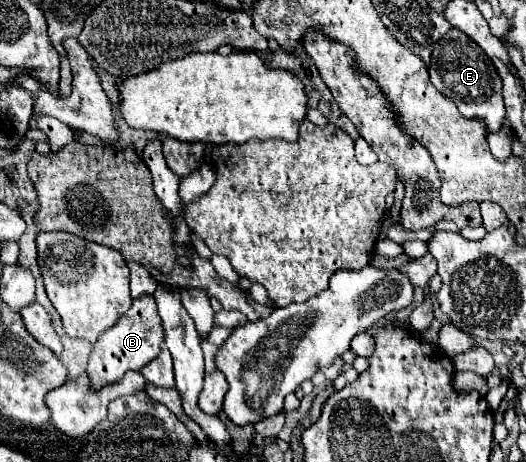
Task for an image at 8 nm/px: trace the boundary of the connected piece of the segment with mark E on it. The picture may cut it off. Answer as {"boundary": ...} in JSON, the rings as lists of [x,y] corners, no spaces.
{"boundary":[[[452,28],[434,44],[428,74],[430,74],[430,82],[448,100],[456,104],[458,112],[464,118],[482,120],[488,126],[488,132],[498,132],[502,128],[502,122],[506,116],[504,116],[504,96],[502,96],[500,76],[492,60],[484,56],[484,50],[474,40],[468,40],[464,32]]]}

